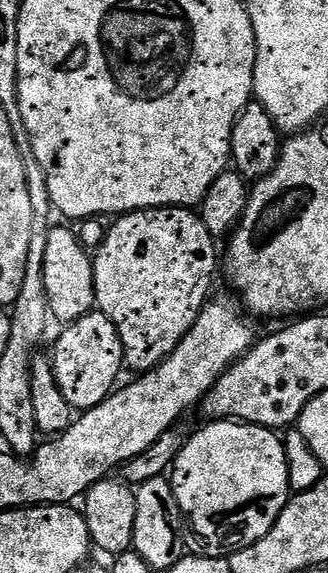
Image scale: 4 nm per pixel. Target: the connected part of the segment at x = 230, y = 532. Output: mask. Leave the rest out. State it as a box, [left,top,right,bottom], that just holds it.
[168,420,292,555]

